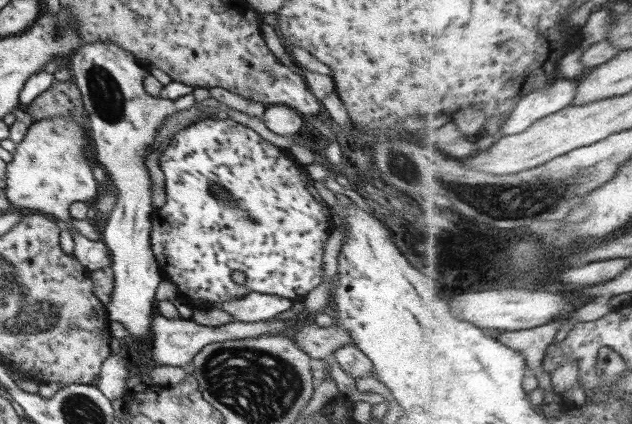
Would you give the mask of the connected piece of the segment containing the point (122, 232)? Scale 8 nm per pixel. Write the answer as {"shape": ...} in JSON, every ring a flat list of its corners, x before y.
{"shape":[[114,41,83,43,71,55,71,69,73,82,80,89,88,113,94,158,118,189,118,198,103,229,102,240,111,252,110,267,115,277,111,301,105,305,108,319,119,321,135,341,147,343,151,336,156,289,162,276,151,250,151,215,154,209,145,158,166,119,194,106,196,99,193,93,179,97,177,102,151,96,143,87,149,68]]}

